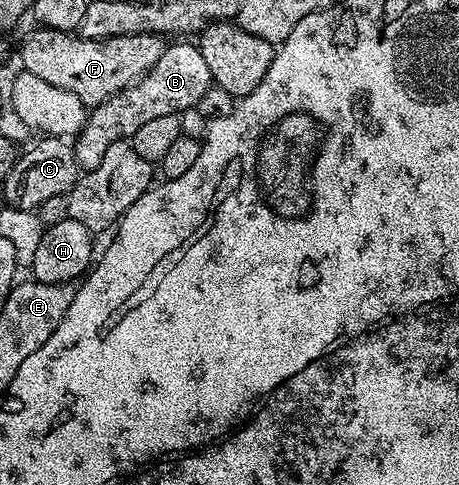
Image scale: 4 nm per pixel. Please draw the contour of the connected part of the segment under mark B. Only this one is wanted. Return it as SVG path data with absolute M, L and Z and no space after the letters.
M190 41L171 42L164 53L160 53L160 61L156 61L156 65L152 65L144 77L97 104L87 114L85 125L72 143L79 168L83 172L96 169L104 152L111 145L130 140L140 125L156 117L181 116L191 110L200 97L210 91L213 81L212 73L208 73L208 64L204 62L204 53L200 53L197 45Z

